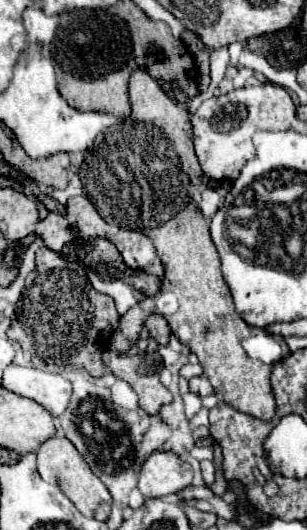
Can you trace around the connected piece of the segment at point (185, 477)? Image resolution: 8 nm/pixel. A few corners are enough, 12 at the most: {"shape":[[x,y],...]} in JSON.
{"shape":[[172,452],[142,464],[138,488],[146,498],[192,484],[192,466]]}

